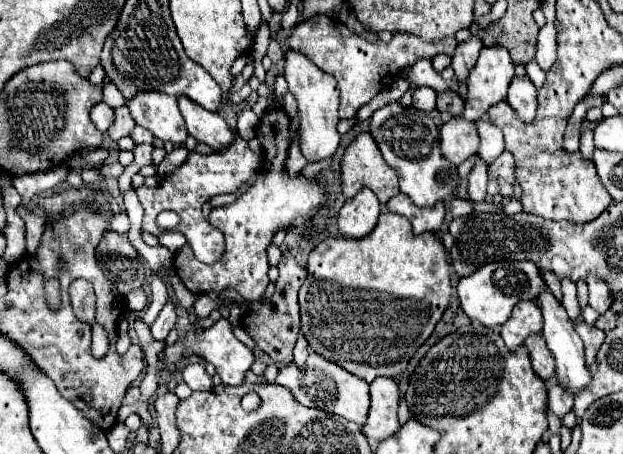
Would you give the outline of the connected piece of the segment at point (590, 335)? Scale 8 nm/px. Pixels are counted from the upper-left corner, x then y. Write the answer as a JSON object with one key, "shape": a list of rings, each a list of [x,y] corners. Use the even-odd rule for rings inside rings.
{"shape":[[[575,323],[575,331],[581,335],[583,345],[585,345],[585,357],[587,363],[593,365],[595,363],[595,355],[599,351],[599,347],[603,345],[603,337],[605,333],[601,329],[597,329],[595,325],[587,325],[587,323]]]}

